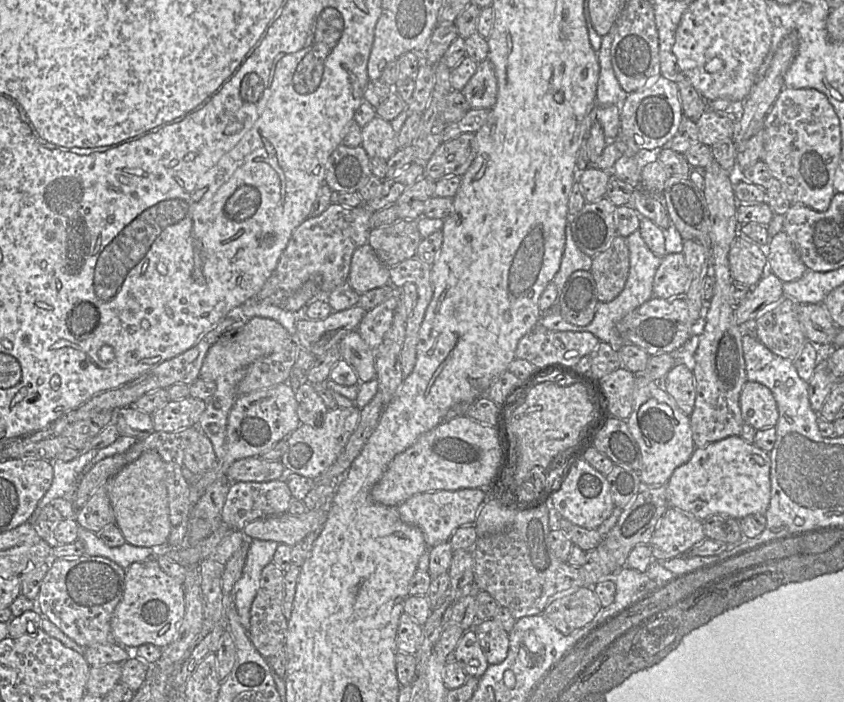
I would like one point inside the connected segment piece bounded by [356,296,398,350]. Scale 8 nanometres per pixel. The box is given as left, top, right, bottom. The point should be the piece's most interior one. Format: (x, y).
(376, 322)

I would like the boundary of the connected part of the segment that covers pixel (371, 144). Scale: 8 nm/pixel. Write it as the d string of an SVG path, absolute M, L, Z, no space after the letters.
M376 116L362 127L361 146L370 158L381 158L387 161L399 149L397 134L390 122Z

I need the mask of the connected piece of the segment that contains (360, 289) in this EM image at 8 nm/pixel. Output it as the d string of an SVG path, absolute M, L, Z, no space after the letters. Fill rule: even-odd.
M369 244L354 251L347 283L360 295L390 283L389 268L380 261Z

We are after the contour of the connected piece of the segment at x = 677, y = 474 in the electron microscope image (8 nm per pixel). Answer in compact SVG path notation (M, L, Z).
M730 436L724 438L720 441L710 443L705 447L695 448L691 458L685 464L679 466L674 470L668 482L666 483L667 491L668 491L668 503L669 507L678 509L700 521L705 520L711 515L727 515L734 519L740 520L748 515L752 514L763 514L768 509L771 497L771 480L770 480L770 455L768 452L761 450L754 444L749 444L745 440L741 438L741 436Z

